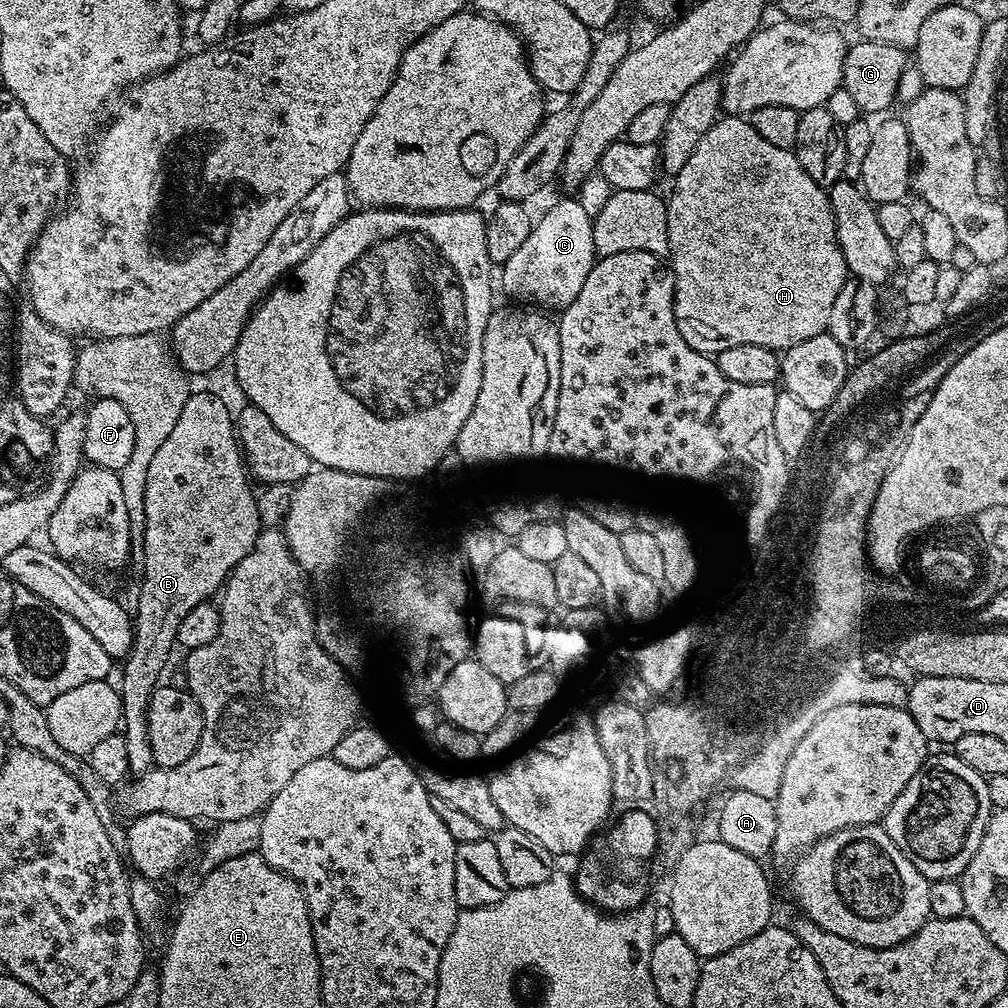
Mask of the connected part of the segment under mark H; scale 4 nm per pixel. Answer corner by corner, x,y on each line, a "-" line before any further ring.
729,116
716,121
714,126
710,126
710,130
706,130
706,134
702,134
702,142
698,142
698,146
694,150
694,154
690,154
690,158
686,162
686,166
682,166
682,170
674,178
676,184
672,188
672,197
667,197
666,203
668,206
668,233
670,234
670,267
673,276
676,278
676,325
680,327
680,332
686,338
686,342
692,348
697,348
705,354
715,354
726,350
730,346
742,346
743,344
753,344
754,346
766,346
783,350
798,346
798,342
806,342
806,338
814,338
821,335
827,329
830,322
830,309
834,307
834,298
838,298
838,290
842,290
842,286
848,279
850,273
846,266
846,258
840,249
838,242
838,234
836,233
836,223
834,222
834,214
832,213
832,202
829,193
825,191
821,185
814,182
814,178
810,178
810,174
806,174
806,170
802,170
802,166
798,162
795,151
782,146
774,146
774,142
766,142
766,138
762,138
762,134
758,134
758,130
754,130
754,126
744,116

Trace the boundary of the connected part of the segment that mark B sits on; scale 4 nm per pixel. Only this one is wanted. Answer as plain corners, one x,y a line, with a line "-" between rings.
192,390
174,430
158,448
146,472
145,568
140,579
141,594
138,597
138,612
134,617
132,648
123,657
124,677
119,684
120,701
124,707
122,735
126,742
129,773
139,774
153,767
152,751
148,745
148,702
152,697
152,689
161,683
160,675
168,664
168,655
172,648
177,647
176,635
182,618
186,618
194,606
211,601
221,591
232,567
246,554
250,554
254,542
260,536
260,508
256,505
251,486
244,453
236,439
233,409
228,409
227,402
212,392

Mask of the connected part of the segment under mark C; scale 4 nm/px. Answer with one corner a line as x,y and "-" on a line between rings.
578,199
558,201
533,223
529,237
501,265
500,286
508,286
518,296
551,304
556,310
567,308
597,259
592,221

